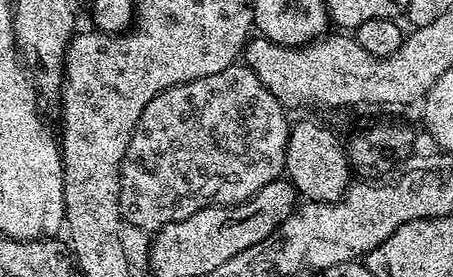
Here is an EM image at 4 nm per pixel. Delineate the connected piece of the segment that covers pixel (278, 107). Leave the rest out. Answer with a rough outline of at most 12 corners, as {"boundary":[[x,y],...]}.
{"boundary":[[243,63],[162,91],[120,164],[150,235],[284,173],[285,106]]}

